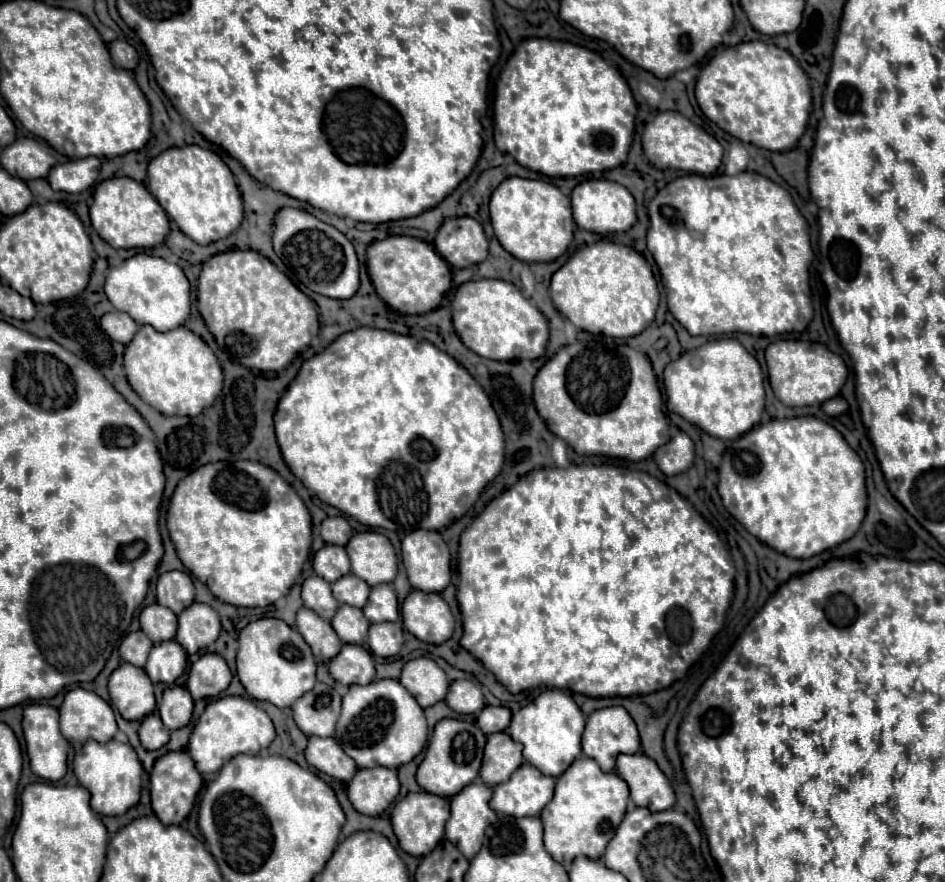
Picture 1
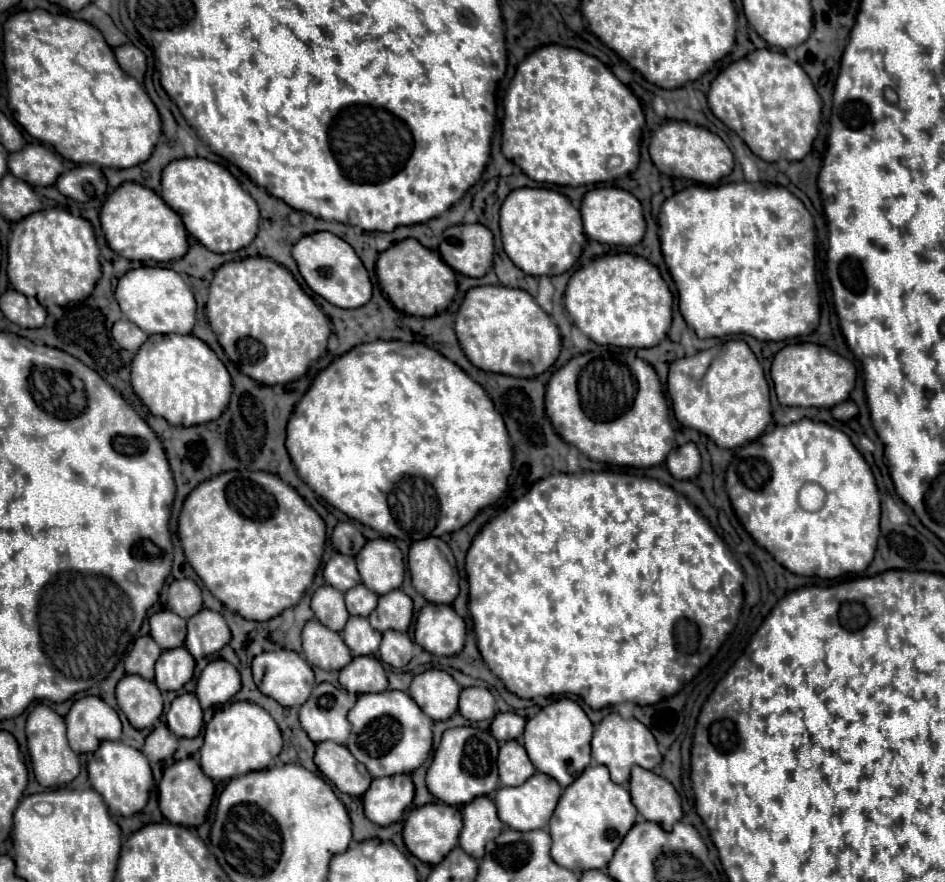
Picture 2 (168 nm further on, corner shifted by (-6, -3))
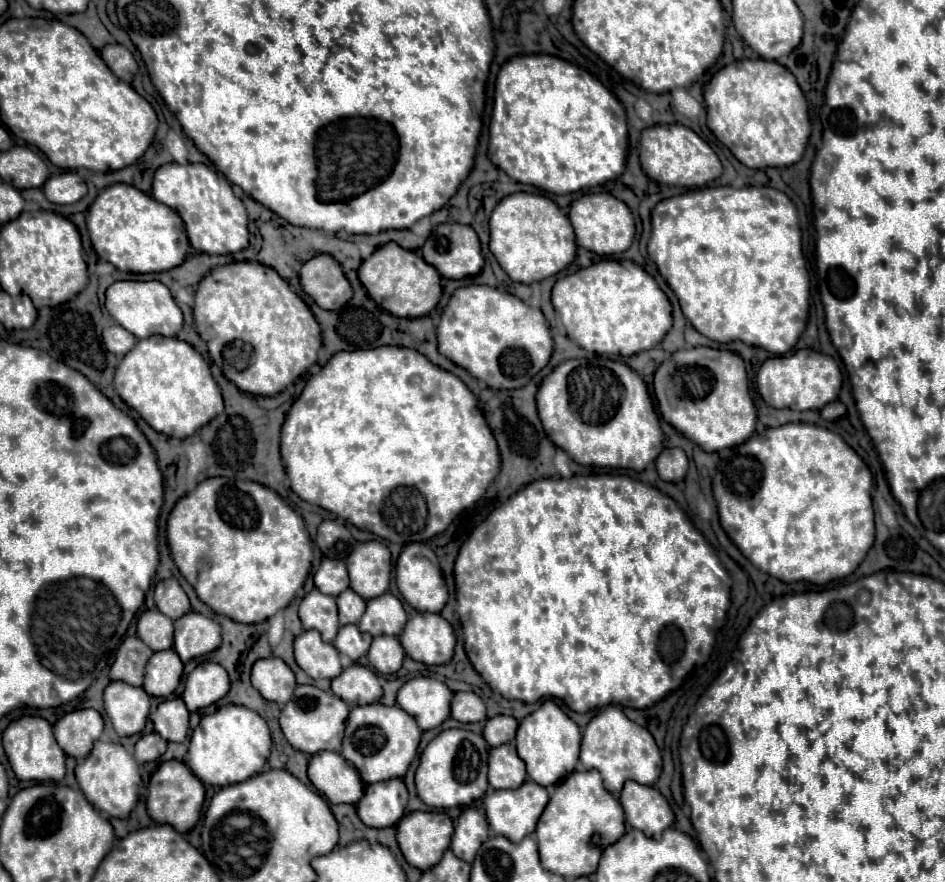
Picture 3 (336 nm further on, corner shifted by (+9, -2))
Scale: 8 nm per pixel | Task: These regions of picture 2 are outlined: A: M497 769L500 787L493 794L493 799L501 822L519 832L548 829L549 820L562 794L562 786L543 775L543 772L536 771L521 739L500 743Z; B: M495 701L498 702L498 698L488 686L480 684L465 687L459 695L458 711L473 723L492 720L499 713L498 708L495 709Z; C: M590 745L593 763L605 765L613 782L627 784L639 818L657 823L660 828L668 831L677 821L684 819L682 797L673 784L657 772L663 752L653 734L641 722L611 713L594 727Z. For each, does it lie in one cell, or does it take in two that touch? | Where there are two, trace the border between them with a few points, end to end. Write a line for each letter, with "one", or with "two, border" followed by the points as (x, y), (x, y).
A: two, border (535, 771), (518, 785), (500, 786)
B: one
C: two, border (656, 771), (636, 765), (630, 771), (627, 783)

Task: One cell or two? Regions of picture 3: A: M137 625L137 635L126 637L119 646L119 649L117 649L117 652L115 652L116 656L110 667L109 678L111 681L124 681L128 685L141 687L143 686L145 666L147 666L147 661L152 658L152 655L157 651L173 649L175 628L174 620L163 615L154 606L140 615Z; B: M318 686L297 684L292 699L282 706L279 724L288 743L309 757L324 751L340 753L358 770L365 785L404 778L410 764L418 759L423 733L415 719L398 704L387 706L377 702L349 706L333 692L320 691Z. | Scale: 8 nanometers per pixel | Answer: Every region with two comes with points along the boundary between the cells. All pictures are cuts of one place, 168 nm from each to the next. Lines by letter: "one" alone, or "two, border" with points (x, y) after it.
A: two, border (136, 636), (146, 644), (155, 651)
B: two, border (351, 706), (344, 728), (340, 753)

